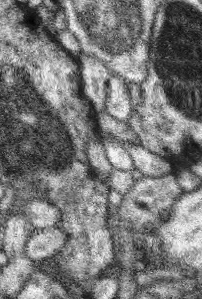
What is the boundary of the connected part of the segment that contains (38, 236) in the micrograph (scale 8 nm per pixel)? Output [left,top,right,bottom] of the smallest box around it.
[24,228,68,262]

